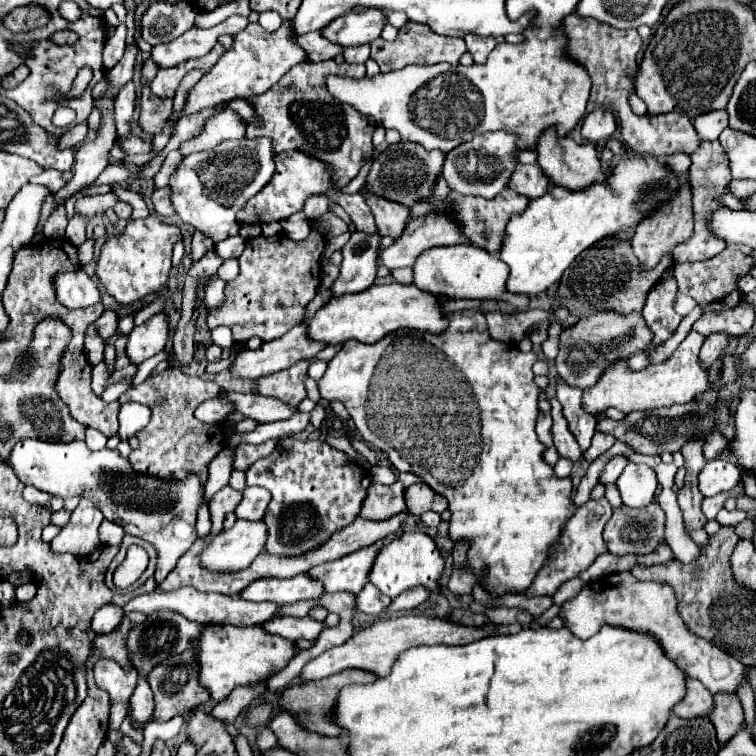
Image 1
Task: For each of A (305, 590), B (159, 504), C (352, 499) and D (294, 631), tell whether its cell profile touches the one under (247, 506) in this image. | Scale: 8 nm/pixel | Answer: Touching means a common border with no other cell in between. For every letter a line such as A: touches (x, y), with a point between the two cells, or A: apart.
A: apart
B: apart
C: touches (269, 493)
D: apart

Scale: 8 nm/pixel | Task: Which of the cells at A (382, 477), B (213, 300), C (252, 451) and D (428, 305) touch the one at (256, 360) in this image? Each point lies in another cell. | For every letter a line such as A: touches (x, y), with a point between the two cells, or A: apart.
A: apart
B: apart
C: apart
D: touches (311, 338)

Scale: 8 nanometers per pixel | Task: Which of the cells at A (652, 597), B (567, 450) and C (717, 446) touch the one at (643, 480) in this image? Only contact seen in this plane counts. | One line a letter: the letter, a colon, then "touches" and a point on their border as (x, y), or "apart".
A: apart
B: apart
C: apart

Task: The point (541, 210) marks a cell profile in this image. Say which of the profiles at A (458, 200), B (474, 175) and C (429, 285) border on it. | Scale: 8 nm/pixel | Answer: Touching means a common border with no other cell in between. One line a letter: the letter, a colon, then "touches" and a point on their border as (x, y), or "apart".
A: touches (507, 222)
B: apart
C: touches (508, 271)

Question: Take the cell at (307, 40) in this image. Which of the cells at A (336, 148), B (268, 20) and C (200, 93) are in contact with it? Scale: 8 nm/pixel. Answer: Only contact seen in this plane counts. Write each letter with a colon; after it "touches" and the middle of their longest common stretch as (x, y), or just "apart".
A: touches (319, 60)
B: apart
C: touches (301, 48)

